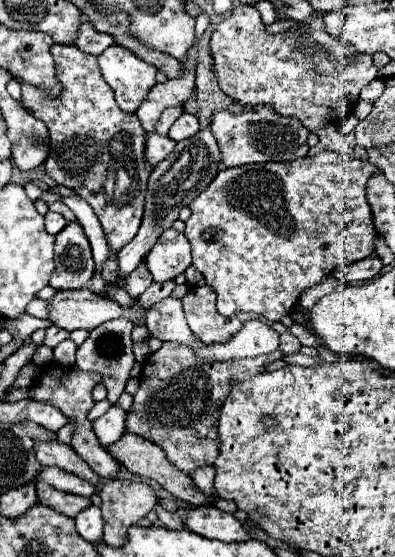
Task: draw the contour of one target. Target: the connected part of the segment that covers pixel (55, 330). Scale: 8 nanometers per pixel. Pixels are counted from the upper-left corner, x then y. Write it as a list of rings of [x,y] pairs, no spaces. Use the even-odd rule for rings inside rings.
[[[50,326],[50,328],[46,328],[46,340],[44,340],[44,344],[46,346],[50,346],[50,348],[56,348],[62,340],[66,340],[68,338],[68,332],[64,330],[64,328],[58,328],[58,326]]]

